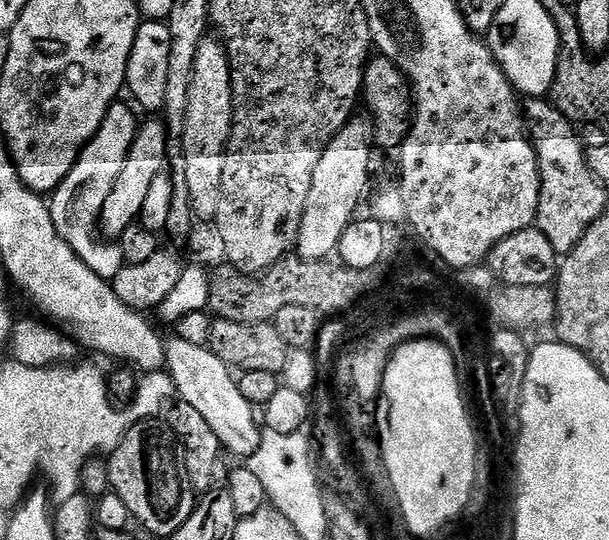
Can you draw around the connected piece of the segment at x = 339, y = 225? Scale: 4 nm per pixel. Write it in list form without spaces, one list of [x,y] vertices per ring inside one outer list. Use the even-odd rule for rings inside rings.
[[[353,119],[339,129],[326,151],[322,151],[322,159],[318,159],[314,183],[310,183],[310,195],[306,199],[302,215],[302,227],[298,231],[294,246],[295,252],[307,261],[323,261],[339,250],[342,235],[357,216],[356,208],[368,189],[368,172],[372,169],[372,149],[374,150],[374,129],[367,120],[364,121]]]

